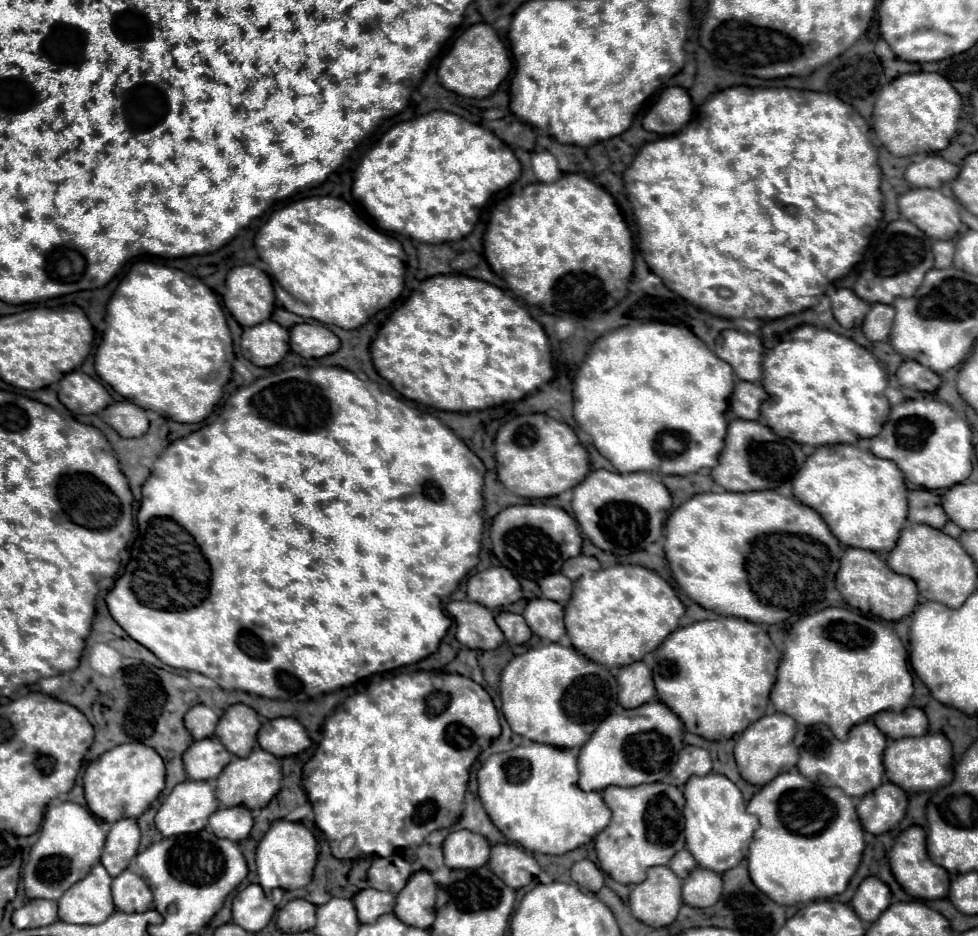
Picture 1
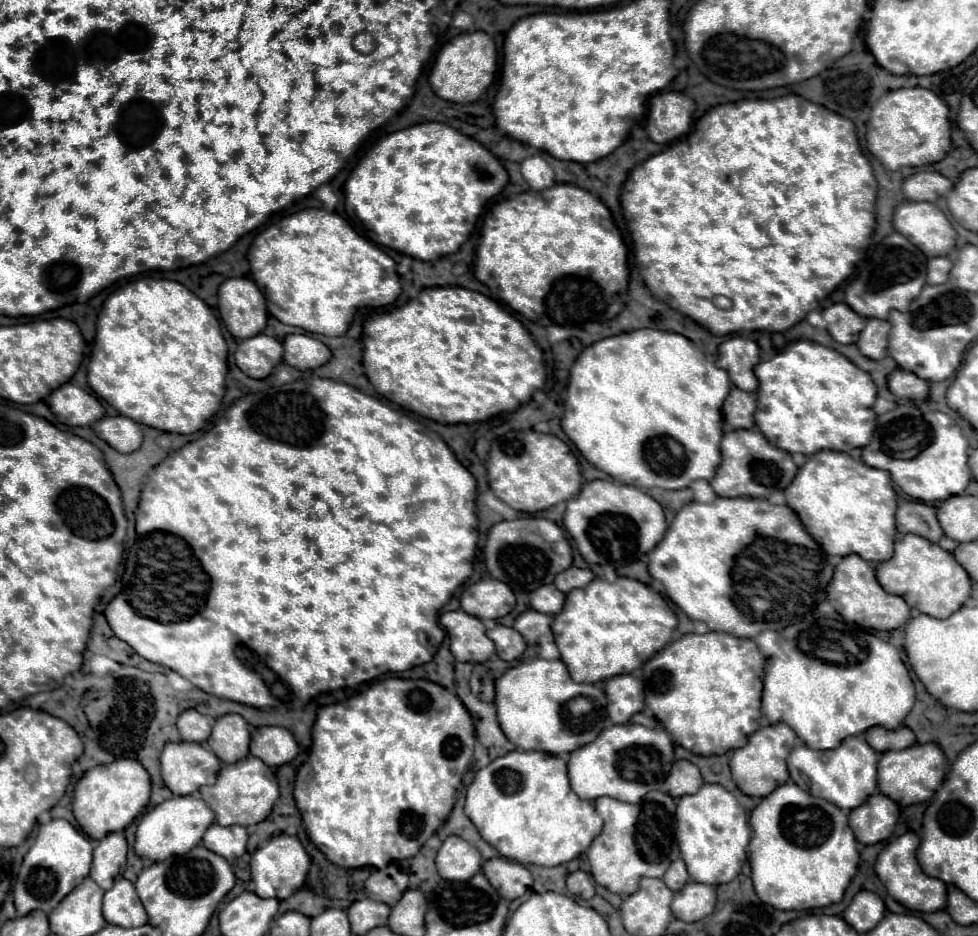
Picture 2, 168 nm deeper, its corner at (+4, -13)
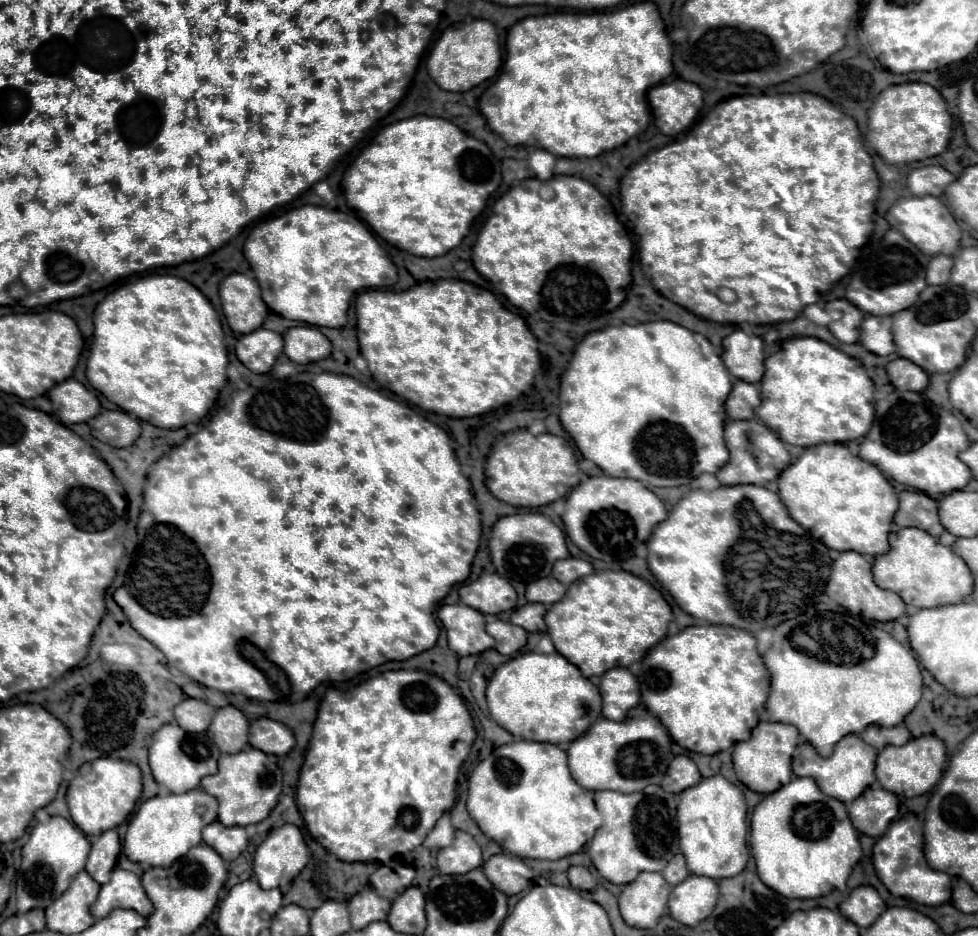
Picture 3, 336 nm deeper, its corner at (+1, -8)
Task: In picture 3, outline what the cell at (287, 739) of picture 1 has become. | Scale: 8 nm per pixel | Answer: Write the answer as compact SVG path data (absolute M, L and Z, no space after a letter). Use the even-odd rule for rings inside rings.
M257 718L251 722L249 744L253 748L259 748L261 752L267 752L273 756L283 756L295 746L295 736L285 724L281 724L277 720Z

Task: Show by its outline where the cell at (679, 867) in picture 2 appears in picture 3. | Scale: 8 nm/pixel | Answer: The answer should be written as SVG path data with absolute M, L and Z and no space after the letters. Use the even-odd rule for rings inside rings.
M683 854L673 856L673 858L669 860L669 864L667 864L667 868L663 870L663 878L665 878L671 886L681 884L687 876L689 876L689 870L687 870L687 864L685 864Z

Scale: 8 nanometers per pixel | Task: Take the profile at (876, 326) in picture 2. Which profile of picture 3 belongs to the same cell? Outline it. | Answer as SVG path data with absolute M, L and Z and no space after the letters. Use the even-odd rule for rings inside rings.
M867 316L861 324L861 338L859 342L873 354L887 356L895 352L893 336L891 336L891 318L883 316Z

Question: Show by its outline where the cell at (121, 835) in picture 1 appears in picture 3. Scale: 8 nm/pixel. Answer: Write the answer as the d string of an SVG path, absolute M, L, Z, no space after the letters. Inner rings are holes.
M115 830L103 832L91 846L85 870L91 874L93 880L105 884L111 876L111 870L117 864L117 856L121 852L121 840Z

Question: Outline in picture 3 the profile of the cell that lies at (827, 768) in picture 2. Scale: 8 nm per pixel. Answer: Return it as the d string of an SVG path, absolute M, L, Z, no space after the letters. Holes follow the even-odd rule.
M851 734L839 740L833 754L827 758L819 756L809 742L799 744L793 754L793 772L797 776L813 778L823 794L837 798L841 802L853 802L857 796L863 794L865 788L869 788L875 782L875 760L877 760L877 750L867 742L863 742L861 736Z

